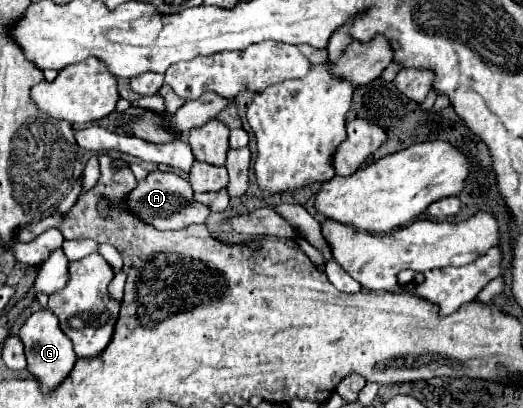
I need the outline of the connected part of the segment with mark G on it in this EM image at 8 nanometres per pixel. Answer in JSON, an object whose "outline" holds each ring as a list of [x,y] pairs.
{"outline":[[[40,310],[40,312],[34,312],[30,318],[26,318],[24,326],[18,332],[18,338],[22,340],[24,350],[26,350],[28,370],[40,380],[44,392],[54,390],[70,374],[70,370],[76,364],[76,354],[72,350],[72,342],[68,340],[66,334],[62,334],[56,314],[52,314],[50,310]]]}

